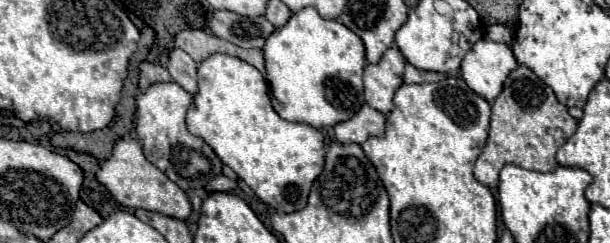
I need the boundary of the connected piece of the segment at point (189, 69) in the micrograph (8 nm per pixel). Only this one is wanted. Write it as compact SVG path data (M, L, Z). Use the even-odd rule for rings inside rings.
M174 48L170 52L170 60L166 64L166 70L170 72L172 80L178 82L186 92L196 92L196 62L180 48Z

